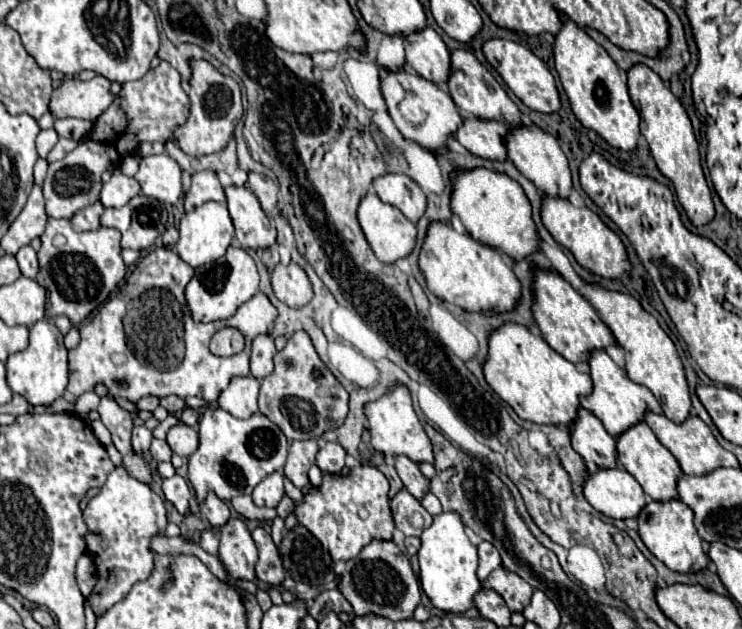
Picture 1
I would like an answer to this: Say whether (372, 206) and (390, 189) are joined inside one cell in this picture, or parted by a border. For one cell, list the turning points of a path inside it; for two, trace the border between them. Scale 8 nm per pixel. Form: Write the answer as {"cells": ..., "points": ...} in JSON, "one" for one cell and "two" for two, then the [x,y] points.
{"cells":"two","points":[[372,191],[376,192],[376,195],[384,203],[394,205],[410,221],[417,224]]}

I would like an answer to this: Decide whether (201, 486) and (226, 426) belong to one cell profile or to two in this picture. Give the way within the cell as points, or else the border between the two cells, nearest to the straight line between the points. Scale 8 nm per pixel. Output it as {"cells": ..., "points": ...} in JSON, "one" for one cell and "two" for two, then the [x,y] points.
{"cells":"one","points":[[201,484]]}

